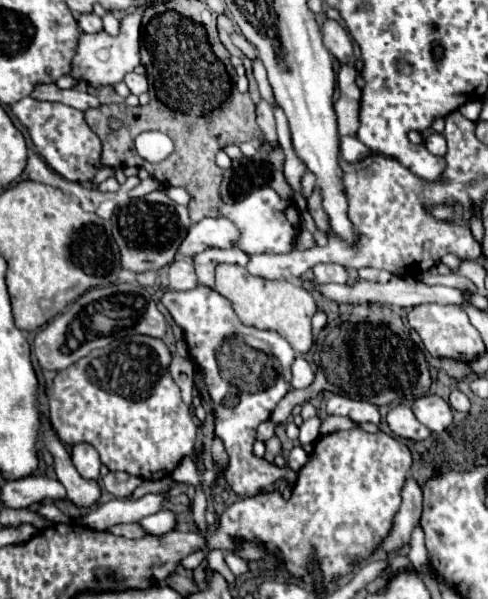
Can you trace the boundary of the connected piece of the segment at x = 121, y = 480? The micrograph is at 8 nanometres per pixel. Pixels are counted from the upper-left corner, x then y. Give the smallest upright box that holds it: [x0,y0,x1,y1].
[104,471,142,499]

